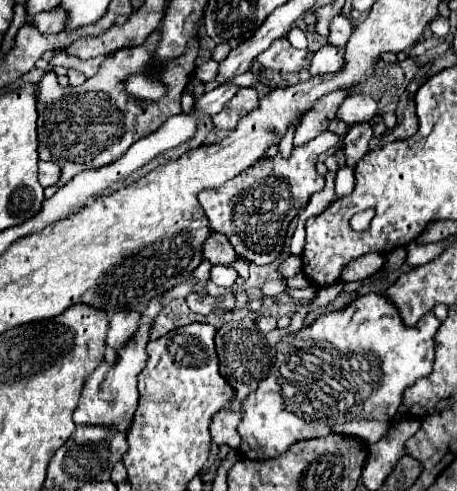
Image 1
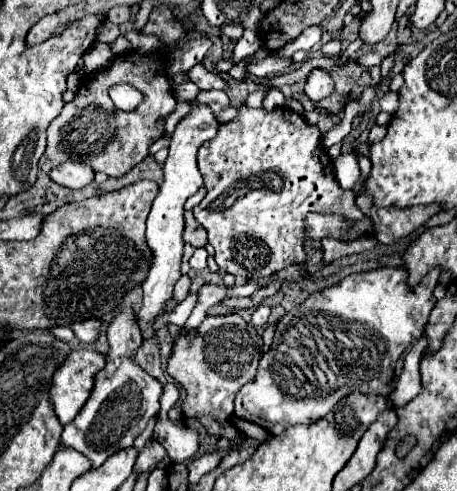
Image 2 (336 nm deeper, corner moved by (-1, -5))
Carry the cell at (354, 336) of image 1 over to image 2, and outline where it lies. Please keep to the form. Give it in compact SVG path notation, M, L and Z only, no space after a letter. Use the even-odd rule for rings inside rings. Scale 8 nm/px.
M380 267L374 271L352 273L340 283L310 295L304 303L290 309L276 325L270 351L260 359L256 379L246 383L236 395L236 417L246 421L276 423L282 427L306 425L324 417L342 397L352 391L370 395L390 395L402 369L404 351L408 351L424 333L428 315L436 305L432 295L440 269L428 275L416 287L408 287L408 271L404 267Z

